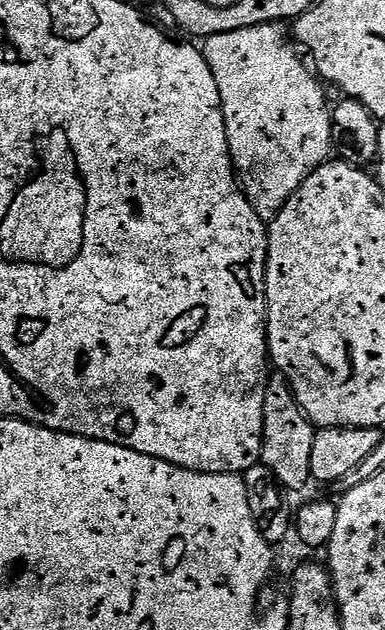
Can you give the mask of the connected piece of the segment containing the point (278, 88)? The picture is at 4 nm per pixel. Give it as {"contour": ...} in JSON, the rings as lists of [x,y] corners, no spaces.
{"contour":[[[277,23],[253,25],[253,29],[248,31],[237,29],[234,33],[217,33],[217,37],[209,37],[201,43],[203,56],[209,69],[213,69],[213,78],[221,93],[231,160],[235,162],[235,170],[249,205],[253,205],[253,209],[264,221],[275,219],[277,213],[285,209],[289,197],[297,193],[300,185],[321,164],[328,162],[333,151],[331,107],[323,104],[327,99],[323,92],[324,84],[305,62],[304,56],[295,52],[296,44],[289,38],[288,32],[286,35],[283,30]]]}

